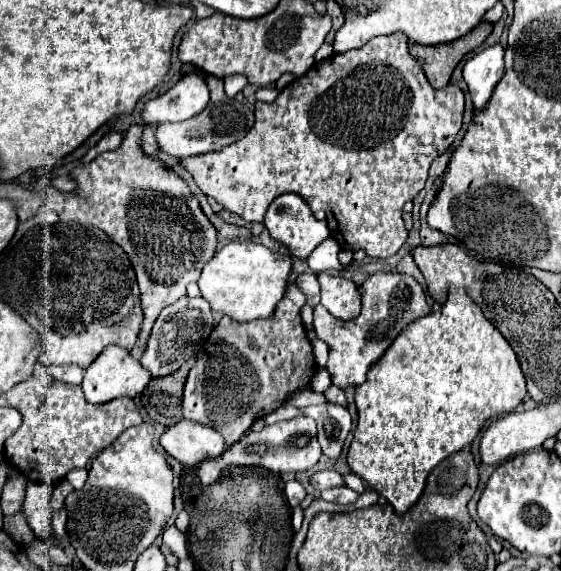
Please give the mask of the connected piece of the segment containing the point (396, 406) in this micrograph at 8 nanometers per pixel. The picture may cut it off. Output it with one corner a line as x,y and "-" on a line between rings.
452,288
440,310
422,316
402,330
392,348
372,366
366,382
356,388
358,428
348,450
348,466
372,490
384,496
396,514
402,514
418,502
426,478
436,464
470,446
490,418
514,412
524,396
526,382
512,346
504,342
504,336
462,288

